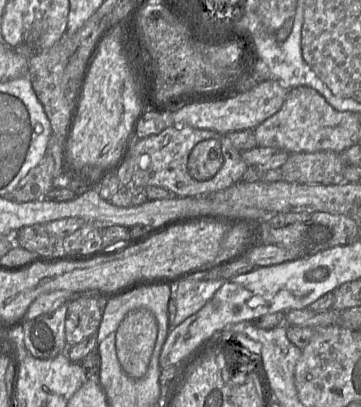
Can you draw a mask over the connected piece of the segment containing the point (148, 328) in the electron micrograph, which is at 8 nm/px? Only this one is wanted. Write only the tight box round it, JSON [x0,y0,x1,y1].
[114,308,157,378]

